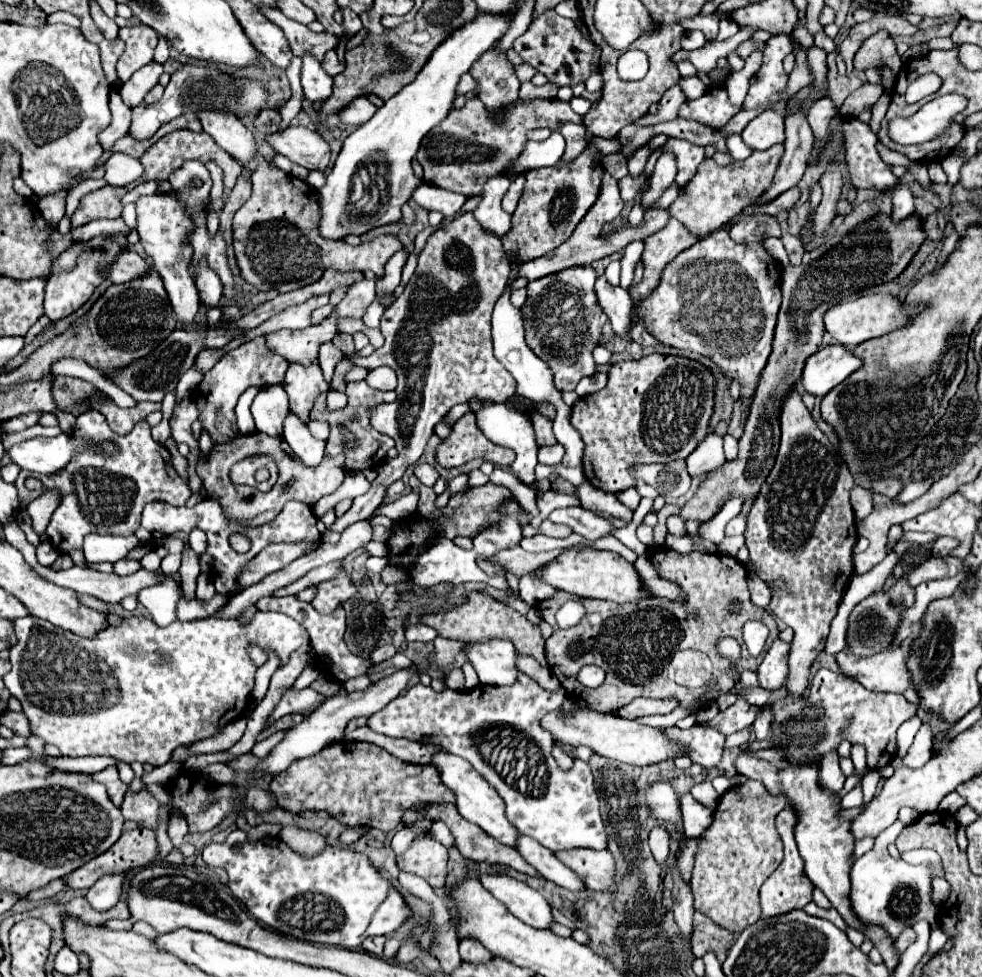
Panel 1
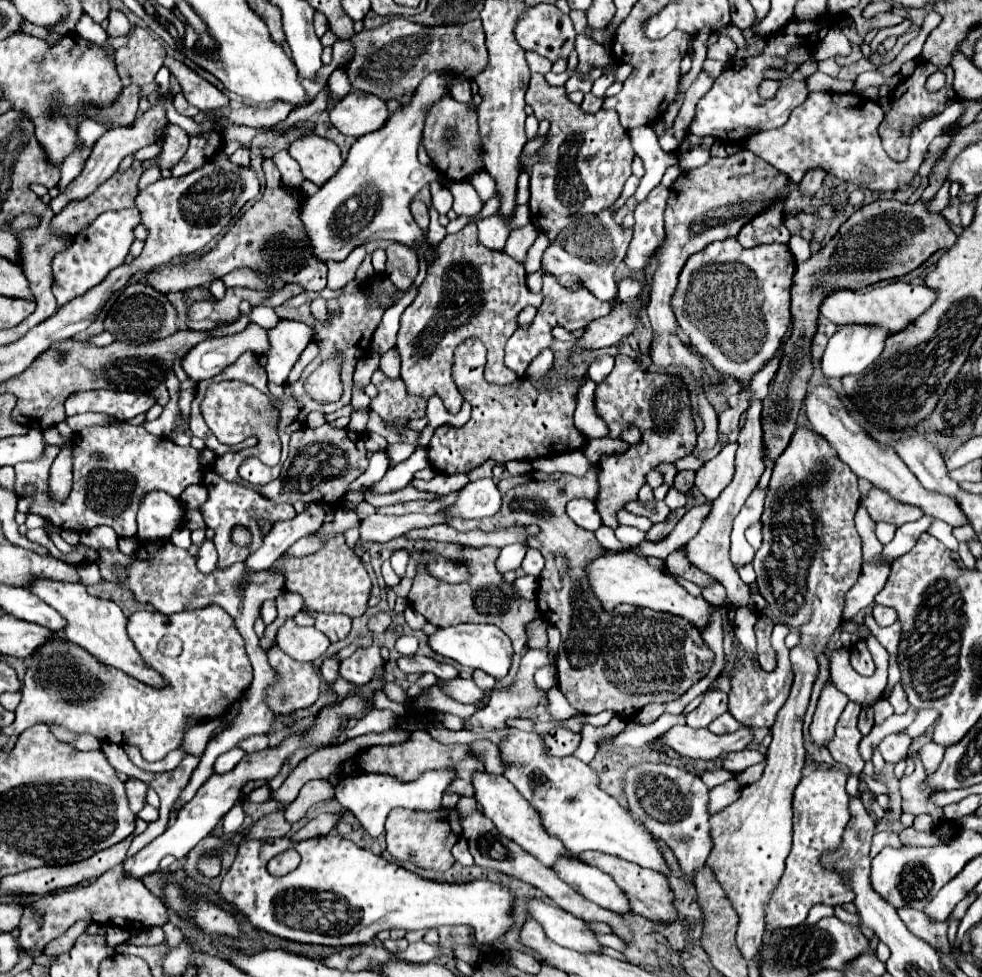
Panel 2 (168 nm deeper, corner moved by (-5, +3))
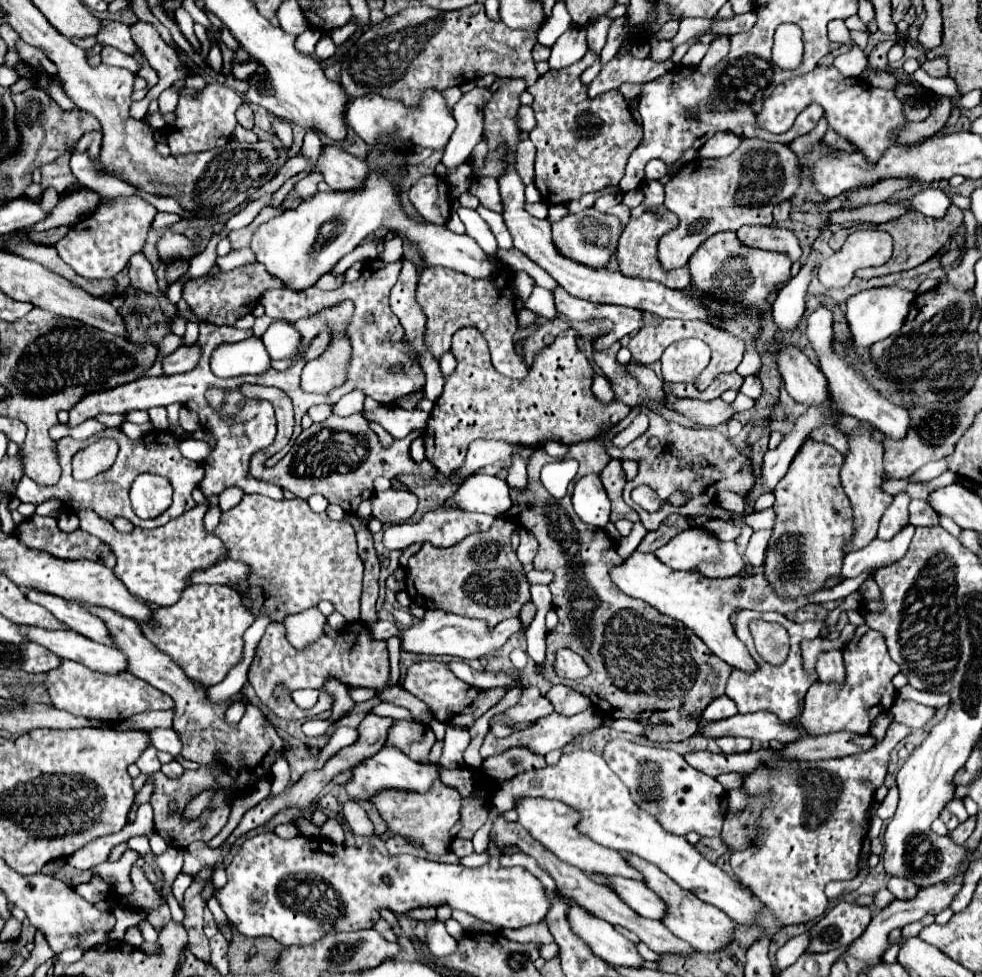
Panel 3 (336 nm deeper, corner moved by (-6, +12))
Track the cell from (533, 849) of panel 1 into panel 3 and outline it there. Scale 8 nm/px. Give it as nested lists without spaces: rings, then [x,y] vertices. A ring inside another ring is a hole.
[[[608,877],[612,881],[614,893],[624,899],[638,915],[650,917],[650,919],[664,919],[666,915],[666,903],[644,883],[638,883],[634,879],[622,879],[622,877]]]

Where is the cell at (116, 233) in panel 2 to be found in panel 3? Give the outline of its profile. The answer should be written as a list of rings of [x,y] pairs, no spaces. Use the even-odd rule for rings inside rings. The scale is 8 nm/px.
[[[104,197],[98,209],[76,223],[70,233],[56,243],[56,251],[78,275],[86,279],[116,277],[130,261],[134,253],[140,253],[156,217],[156,209],[144,199],[132,197]]]

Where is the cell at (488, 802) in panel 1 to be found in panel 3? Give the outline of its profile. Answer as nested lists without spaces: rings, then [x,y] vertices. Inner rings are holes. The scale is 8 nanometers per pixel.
[[[520,799],[518,801],[518,823],[534,837],[538,839],[546,849],[550,849],[558,859],[582,869],[584,873],[602,873],[602,875],[620,875],[626,879],[644,881],[640,871],[636,871],[618,851],[602,847],[588,839],[582,831],[578,831],[576,823],[580,823],[580,813],[572,811],[572,807],[560,803],[560,801],[548,801],[548,799]]]

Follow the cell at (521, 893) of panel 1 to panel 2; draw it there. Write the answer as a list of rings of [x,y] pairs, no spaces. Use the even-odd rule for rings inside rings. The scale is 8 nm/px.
[[[539,898],[527,900],[527,910],[531,918],[535,918],[545,934],[559,946],[573,948],[579,952],[599,952],[601,944],[595,940],[593,932],[585,926],[585,922],[561,908],[547,904]]]

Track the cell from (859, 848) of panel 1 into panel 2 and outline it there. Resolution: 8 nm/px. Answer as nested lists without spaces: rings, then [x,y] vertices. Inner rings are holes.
[[[909,746],[907,758],[911,758],[915,762],[915,772],[911,776],[901,778],[901,796],[903,796],[903,804],[901,810],[903,813],[913,814],[931,814],[935,820],[943,820],[943,810],[929,804],[927,798],[931,796],[929,792],[925,792],[923,788],[923,778],[925,778],[925,770],[919,758],[919,750],[915,750],[913,746]]]

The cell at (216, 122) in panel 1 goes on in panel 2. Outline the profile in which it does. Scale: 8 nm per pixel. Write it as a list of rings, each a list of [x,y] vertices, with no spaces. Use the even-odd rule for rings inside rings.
[[[167,56],[165,66],[171,70],[171,74],[177,76],[177,80],[181,84],[181,92],[185,94],[187,102],[193,104],[195,108],[215,110],[215,108],[225,108],[229,104],[229,98],[225,92],[215,88],[211,82],[201,78],[197,72],[193,72],[183,62]]]

